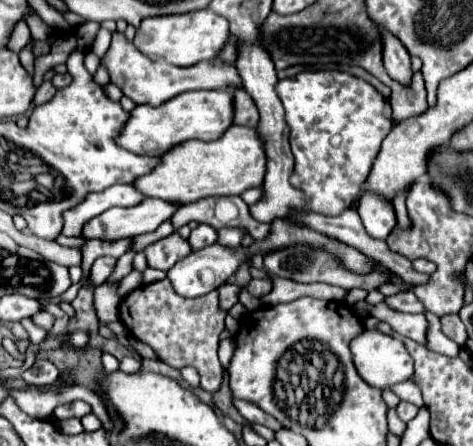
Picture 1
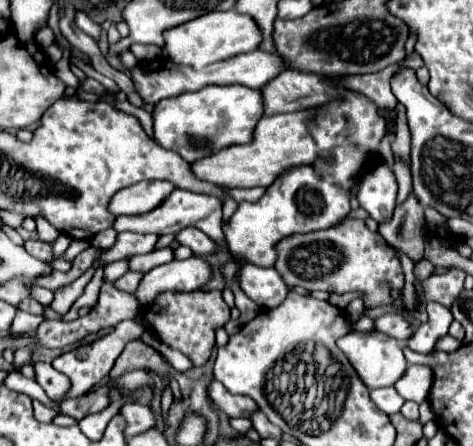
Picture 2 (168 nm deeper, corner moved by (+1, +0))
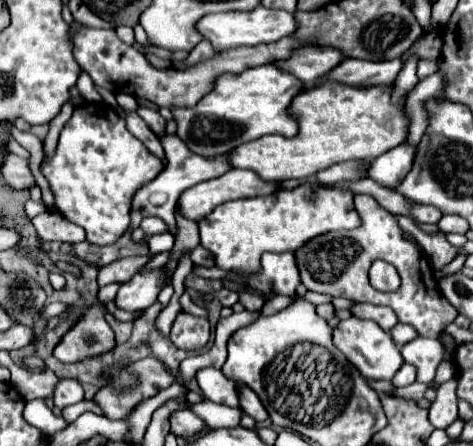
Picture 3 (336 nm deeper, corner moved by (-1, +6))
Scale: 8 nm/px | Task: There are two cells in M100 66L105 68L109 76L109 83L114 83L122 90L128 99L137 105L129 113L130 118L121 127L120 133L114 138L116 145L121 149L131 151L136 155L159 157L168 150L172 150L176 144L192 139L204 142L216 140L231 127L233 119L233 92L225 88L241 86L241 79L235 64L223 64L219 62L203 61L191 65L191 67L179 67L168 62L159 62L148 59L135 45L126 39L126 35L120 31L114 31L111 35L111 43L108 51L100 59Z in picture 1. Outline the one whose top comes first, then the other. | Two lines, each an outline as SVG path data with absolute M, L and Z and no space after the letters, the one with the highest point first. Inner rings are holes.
M114 31L111 35L111 43L108 51L100 59L100 66L105 68L109 76L109 83L114 83L122 90L122 93L136 105L146 104L159 107L168 99L186 93L186 91L225 89L230 86L241 86L241 79L235 64L223 64L219 62L203 61L191 65L191 67L179 67L168 62L159 62L148 59L135 45L126 39L126 35L120 31Z
M225 89L186 91L159 107L137 105L129 115L130 118L114 138L116 145L136 155L159 157L184 141L198 139L208 142L221 137L232 124L233 92Z

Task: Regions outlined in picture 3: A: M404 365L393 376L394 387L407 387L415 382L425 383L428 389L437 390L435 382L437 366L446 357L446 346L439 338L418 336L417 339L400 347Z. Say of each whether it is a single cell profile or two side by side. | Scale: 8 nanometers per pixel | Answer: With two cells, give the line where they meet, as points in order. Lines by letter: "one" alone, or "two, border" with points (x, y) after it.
A: two, border (404, 363), (409, 362), (415, 368), (416, 381)

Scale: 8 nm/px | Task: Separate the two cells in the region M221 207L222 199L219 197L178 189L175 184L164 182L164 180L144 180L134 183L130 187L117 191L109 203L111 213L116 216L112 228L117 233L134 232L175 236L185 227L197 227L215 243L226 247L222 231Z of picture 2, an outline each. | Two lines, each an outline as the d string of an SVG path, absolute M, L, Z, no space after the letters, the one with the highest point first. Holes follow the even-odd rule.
M164 180L134 183L113 195L109 209L116 217L143 215L159 207L175 188L175 184Z
M175 188L172 193L163 200L159 207L149 213L136 216L116 217L113 229L117 233L134 232L142 234L155 234L157 236L173 235L185 229L185 227L197 227L206 233L215 243L226 247L224 233L222 231L222 199L204 193L195 193L185 189Z

